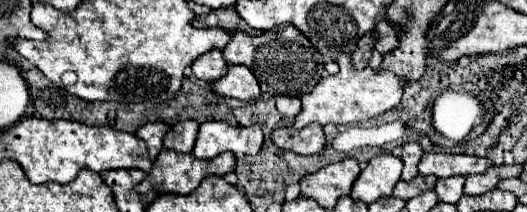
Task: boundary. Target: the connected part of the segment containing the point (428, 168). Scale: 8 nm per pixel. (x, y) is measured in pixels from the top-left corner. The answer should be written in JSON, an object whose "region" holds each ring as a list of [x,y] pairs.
{"region":[[[425,154],[419,162],[419,174],[427,176],[433,174],[437,178],[449,178],[449,176],[469,176],[469,174],[481,174],[491,166],[489,160],[467,156],[467,154]]]}

